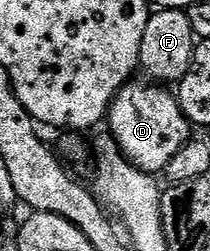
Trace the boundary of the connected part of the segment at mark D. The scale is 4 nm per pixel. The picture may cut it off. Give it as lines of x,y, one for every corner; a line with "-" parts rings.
137,81
131,82
122,88
117,95
114,96
114,102
110,104
108,112
108,124
110,123
110,131
113,142
117,143
119,151
125,155
127,161
133,167
147,173
165,172
168,161
172,159
182,148
184,144
191,138
192,125
183,117
182,110
178,104
177,98
173,94
170,95
165,86
150,85
154,87
145,87

